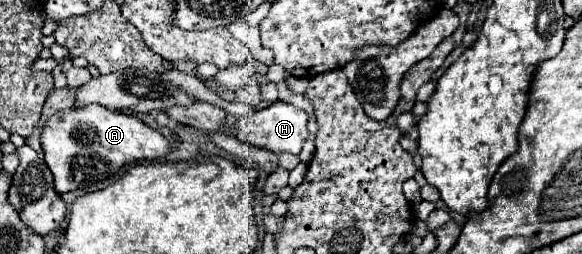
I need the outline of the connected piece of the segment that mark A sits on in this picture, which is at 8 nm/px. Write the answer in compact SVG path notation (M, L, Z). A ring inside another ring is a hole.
M89 104L53 114L41 128L41 148L45 162L53 172L55 190L65 194L71 190L89 188L135 160L161 158L169 152L169 142L135 116L107 110L101 104Z

